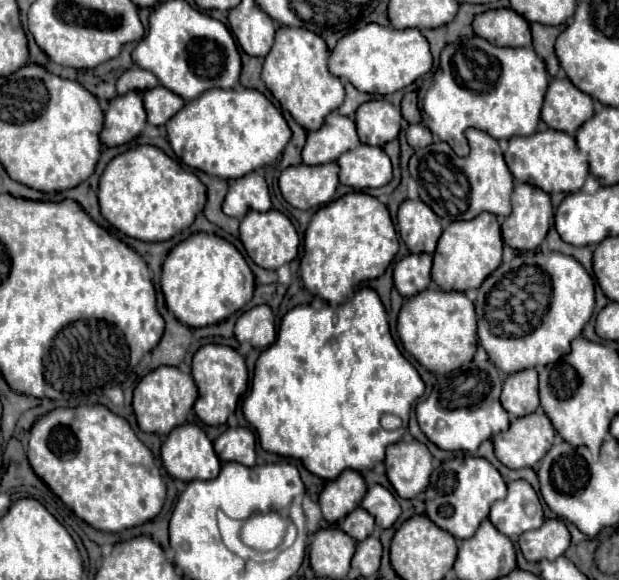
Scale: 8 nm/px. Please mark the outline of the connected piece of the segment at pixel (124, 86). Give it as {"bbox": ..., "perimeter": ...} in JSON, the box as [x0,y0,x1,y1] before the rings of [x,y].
{"bbox":[116,66,158,94],"perimeter":[[[138,66],[126,70],[118,82],[116,82],[116,90],[118,94],[126,94],[126,92],[144,92],[144,90],[150,90],[150,88],[156,88],[158,86],[158,78],[148,72],[148,70],[142,70]]]}

